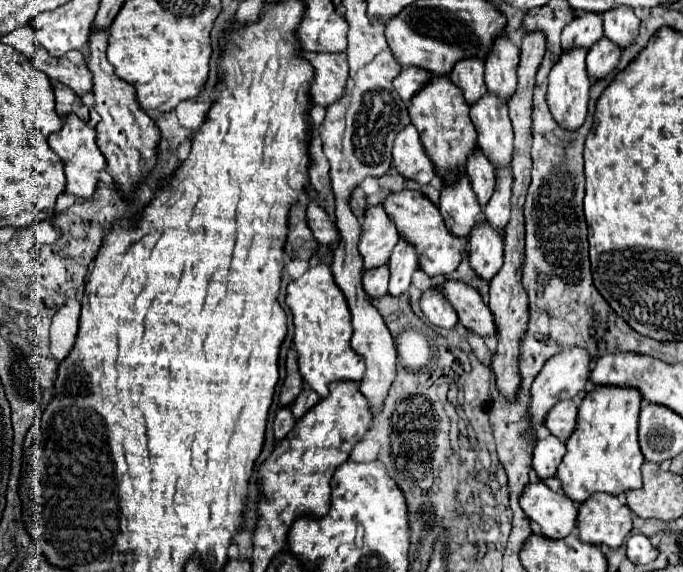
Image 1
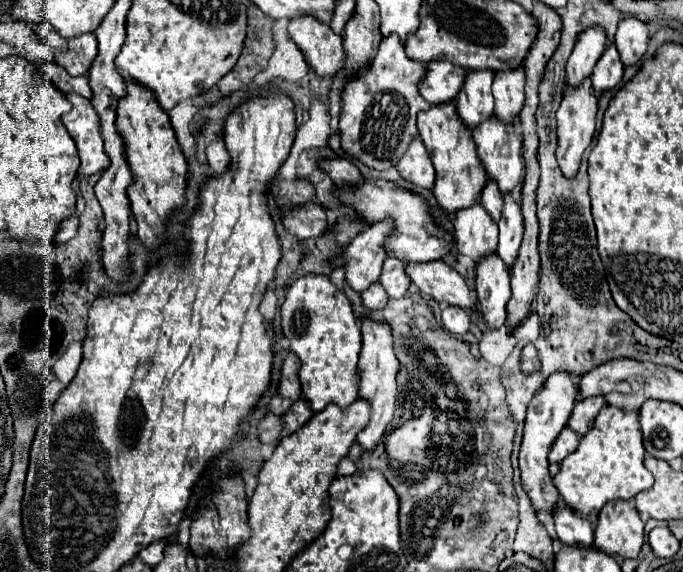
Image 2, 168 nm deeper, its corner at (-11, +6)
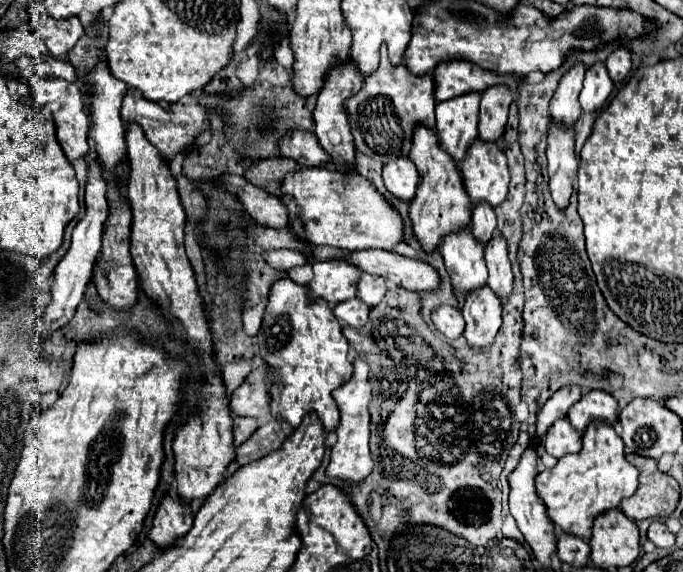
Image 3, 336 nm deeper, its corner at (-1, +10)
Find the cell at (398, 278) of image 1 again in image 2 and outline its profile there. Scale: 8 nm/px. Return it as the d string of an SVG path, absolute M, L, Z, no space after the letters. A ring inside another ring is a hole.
M388 256L384 260L384 268L382 268L382 276L380 276L380 284L386 288L390 298L400 298L406 294L408 286L412 284L408 280L408 274L404 272L406 262L404 260L396 260L394 256Z

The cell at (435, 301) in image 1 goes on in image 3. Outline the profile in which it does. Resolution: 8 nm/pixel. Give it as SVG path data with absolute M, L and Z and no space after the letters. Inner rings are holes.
M440 306L432 312L432 322L440 334L444 334L450 340L456 340L464 332L464 320L458 308L452 306Z

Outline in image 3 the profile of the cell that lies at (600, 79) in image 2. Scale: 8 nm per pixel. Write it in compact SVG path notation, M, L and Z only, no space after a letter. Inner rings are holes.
M594 64L592 68L586 70L586 78L584 78L584 88L580 92L580 104L582 104L582 112L596 112L600 110L610 92L612 92L612 82L608 76L608 70L604 64Z

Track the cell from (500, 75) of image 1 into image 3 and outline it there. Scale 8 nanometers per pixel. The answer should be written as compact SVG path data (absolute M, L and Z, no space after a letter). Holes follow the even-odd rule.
M492 86L482 94L480 102L480 122L478 122L478 138L484 142L496 142L506 128L508 108L512 102L512 94L508 88Z

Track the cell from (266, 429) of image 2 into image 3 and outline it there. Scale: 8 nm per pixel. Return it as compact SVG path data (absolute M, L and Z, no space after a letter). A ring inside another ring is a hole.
M234 418L234 446L240 446L258 428L256 418Z

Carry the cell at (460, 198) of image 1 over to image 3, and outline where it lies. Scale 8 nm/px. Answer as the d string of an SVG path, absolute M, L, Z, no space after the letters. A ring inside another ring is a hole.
M470 228L450 234L442 244L442 258L454 292L470 294L486 284L488 270L484 262L484 246L474 240Z

